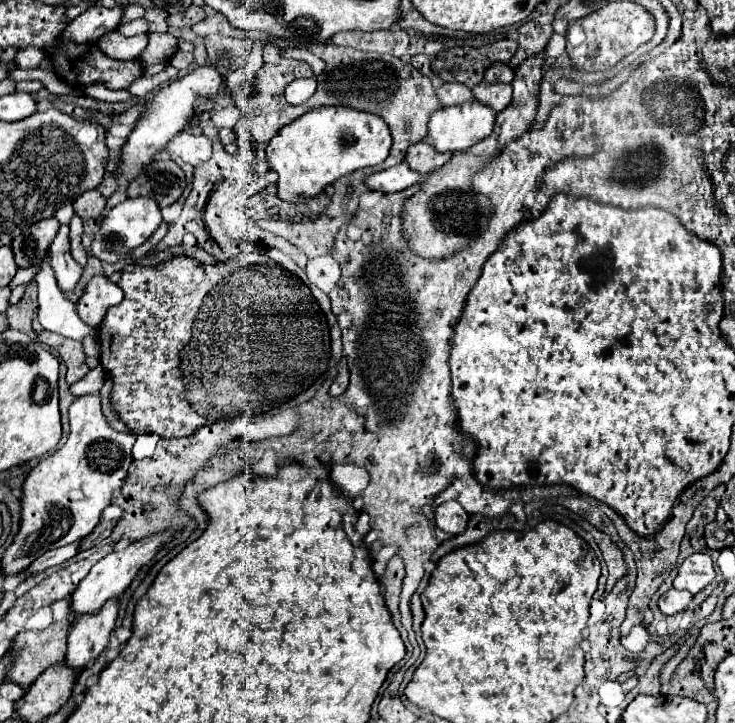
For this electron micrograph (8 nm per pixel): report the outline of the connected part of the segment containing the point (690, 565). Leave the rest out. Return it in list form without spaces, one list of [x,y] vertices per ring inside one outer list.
[[[691,554],[683,560],[677,578],[673,580],[673,588],[677,590],[687,590],[697,594],[699,590],[703,590],[711,580],[715,578],[715,570],[713,570],[713,562],[709,554]]]

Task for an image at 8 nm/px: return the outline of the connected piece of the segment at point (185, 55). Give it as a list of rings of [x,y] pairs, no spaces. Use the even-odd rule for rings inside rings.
[[[175,50],[175,52],[173,52],[173,56],[169,58],[169,64],[171,64],[171,66],[175,66],[175,68],[179,68],[179,70],[187,68],[191,62],[193,62],[191,52],[183,52],[183,50]]]

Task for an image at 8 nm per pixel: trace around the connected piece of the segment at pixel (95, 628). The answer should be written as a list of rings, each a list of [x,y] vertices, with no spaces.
[[[109,600],[97,614],[83,616],[73,624],[69,632],[69,646],[67,646],[67,656],[65,664],[73,670],[83,670],[85,666],[93,664],[99,654],[107,648],[109,636],[115,628],[115,618],[117,618],[119,602]]]

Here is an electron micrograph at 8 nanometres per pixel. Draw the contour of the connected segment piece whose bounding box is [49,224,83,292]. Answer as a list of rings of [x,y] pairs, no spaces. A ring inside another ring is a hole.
[[[59,226],[57,236],[53,238],[53,244],[49,248],[51,254],[51,264],[57,276],[57,284],[63,292],[71,292],[81,278],[83,268],[73,260],[71,250],[69,250],[69,226]]]

